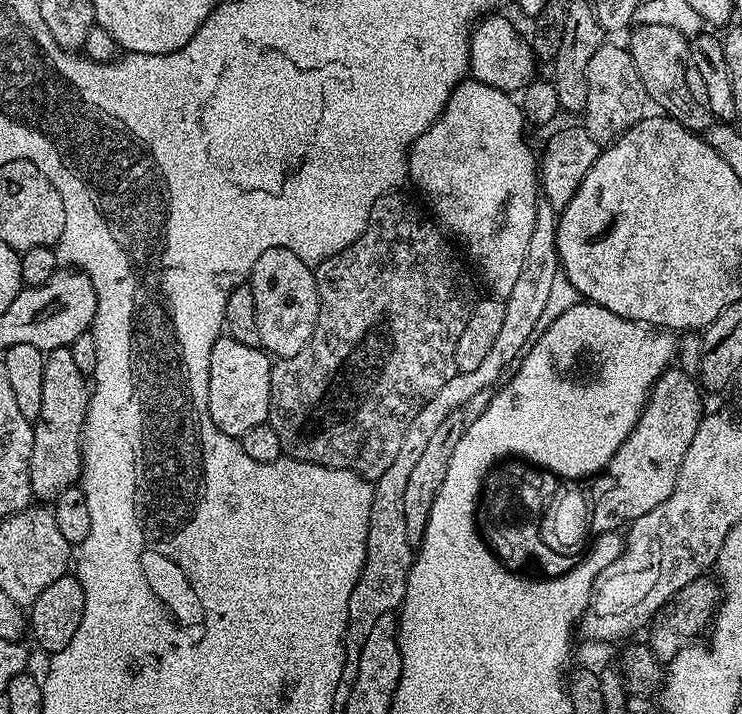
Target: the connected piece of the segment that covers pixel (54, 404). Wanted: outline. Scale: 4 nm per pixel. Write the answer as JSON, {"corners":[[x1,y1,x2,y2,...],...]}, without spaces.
{"corners":[[71,347,56,348,45,355,42,410,34,422,34,446,30,454,30,486,37,501,55,501,62,490,73,487,79,481,80,472,84,468,80,442,84,434,89,395,89,381,86,374,78,370]]}

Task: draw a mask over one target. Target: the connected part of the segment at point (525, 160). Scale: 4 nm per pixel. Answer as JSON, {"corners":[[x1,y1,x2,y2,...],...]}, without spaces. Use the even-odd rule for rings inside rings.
{"corners":[[465,78,450,94,442,114,429,128,417,138,408,149,408,176,416,183,416,188,428,199,432,207,431,215,438,221,441,229,447,230,453,237,460,239,459,247,468,251,468,256,480,267,480,276,484,284,489,288,491,295,496,298,507,298,510,290,514,290,514,282,518,282,518,274,522,274,526,262,526,246,530,246,530,234,534,231,534,214,538,199,538,156,532,153,530,145,524,141,524,128,526,121,520,112,520,105,509,93,498,90,494,86,486,86,482,82]]}

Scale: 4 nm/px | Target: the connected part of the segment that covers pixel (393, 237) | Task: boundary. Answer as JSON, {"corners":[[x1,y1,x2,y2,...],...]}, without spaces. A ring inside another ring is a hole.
{"corners":[[400,194,380,196,378,202,370,210,370,218,366,230,346,250,326,258,321,264,315,265,316,289,320,299,318,318,314,326,314,334,308,340,308,344,298,350,298,354,277,359,272,365,272,377,270,378,270,410,267,423,272,425,274,434,278,434,278,442,282,442,282,453,285,457,294,460,305,460,311,464,321,464,327,468,345,468,351,472,358,472,365,478,375,478,386,474,390,462,402,450,402,438,406,438,406,430,410,430,410,422,418,418,418,410,442,390,442,386,458,369,454,358,454,350,458,346,458,337,468,321,468,313,472,311,474,295,472,296,472,284,456,257,457,249,448,245,449,237,438,227,435,219,426,217,420,213,416,204,411,204]]}

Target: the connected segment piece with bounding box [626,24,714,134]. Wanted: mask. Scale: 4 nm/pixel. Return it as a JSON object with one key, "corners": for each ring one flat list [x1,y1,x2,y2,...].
{"corners":[[636,24,631,29,632,37,626,40,630,58,634,58,634,66,638,70,638,78,642,78,645,97,657,104,659,111,665,116,677,120,684,128,703,134,712,127,714,117,707,103,701,102,692,93,688,85,690,80,690,40,682,35,674,26,646,26]]}

